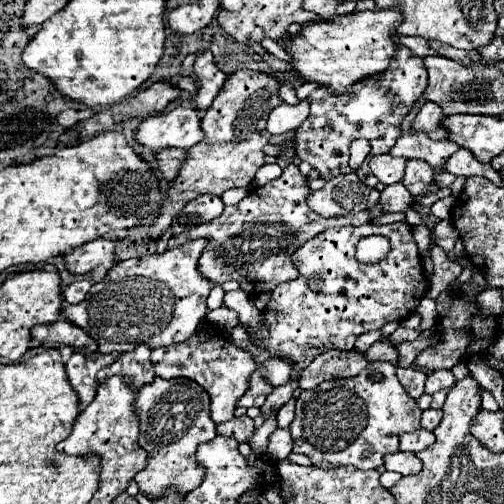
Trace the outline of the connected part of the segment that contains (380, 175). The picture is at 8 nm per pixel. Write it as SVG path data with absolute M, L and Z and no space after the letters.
M380 154L370 160L370 172L386 186L400 182L404 176L404 168L406 168L406 160L394 158L390 154Z

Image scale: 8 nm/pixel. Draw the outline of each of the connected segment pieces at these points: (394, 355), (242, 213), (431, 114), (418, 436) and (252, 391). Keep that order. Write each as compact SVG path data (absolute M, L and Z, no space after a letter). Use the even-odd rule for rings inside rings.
M378 340L376 344L372 344L366 352L366 358L372 362L372 360L384 360L384 362L390 362L390 364L396 364L398 360L398 352L394 346L390 346L386 340Z
M290 164L284 168L284 172L278 180L252 190L236 206L226 206L220 218L192 228L188 232L188 238L208 240L208 244L198 260L198 272L214 284L238 280L240 288L250 296L258 296L262 292L272 292L272 288L276 288L276 284L298 278L298 270L294 268L294 262L290 256L304 242L312 240L316 234L324 232L326 228L360 226L368 224L372 216L382 214L380 204L376 204L376 208L372 212L364 210L364 212L344 216L344 218L324 218L306 206L304 200L306 200L308 192L310 190L306 186L306 178L300 174L298 166Z
M426 102L420 110L418 110L418 114L416 114L416 118L414 118L414 122L412 122L412 130L414 132L432 132L432 130L436 130L438 126L440 126L440 122L442 122L442 112L440 112L440 108L436 108L436 104L430 104L430 102Z
M424 428L400 434L400 450L416 454L416 452L424 450L430 444L434 444L434 434L428 432L428 430L424 430Z
M262 366L256 370L256 374L250 376L250 386L248 390L244 392L244 396L236 402L236 406L244 406L244 408L250 408L250 406L262 406L266 396L272 392L272 386L266 384L266 380L262 378Z

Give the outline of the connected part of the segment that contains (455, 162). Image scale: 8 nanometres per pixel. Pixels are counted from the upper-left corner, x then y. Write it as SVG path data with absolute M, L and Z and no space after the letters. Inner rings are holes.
M460 148L446 164L446 170L454 176L484 176L488 178L492 184L502 184L500 174L490 166L490 164L482 164L476 162L472 152L468 152L466 148Z

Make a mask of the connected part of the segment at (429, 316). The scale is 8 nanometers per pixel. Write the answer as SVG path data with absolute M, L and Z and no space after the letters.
M422 298L418 304L418 314L422 316L420 330L430 330L436 320L436 302L432 298Z

